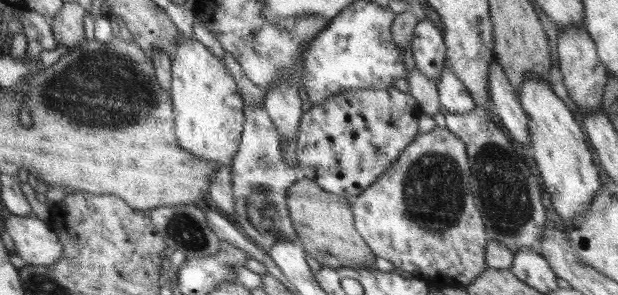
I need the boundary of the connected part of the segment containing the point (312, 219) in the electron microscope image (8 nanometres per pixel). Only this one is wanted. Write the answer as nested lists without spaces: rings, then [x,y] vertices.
[[[303,178],[292,184],[286,196],[286,203],[299,243],[309,256],[319,262],[321,267],[374,268],[377,256],[371,252],[367,243],[357,232],[348,197],[329,193],[314,180]]]

